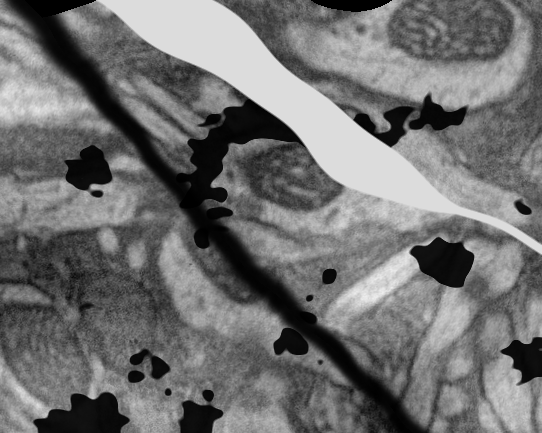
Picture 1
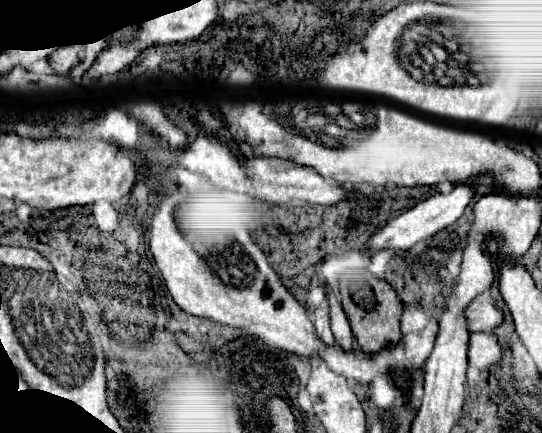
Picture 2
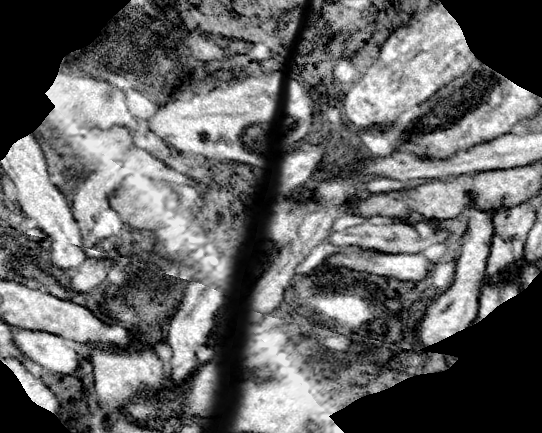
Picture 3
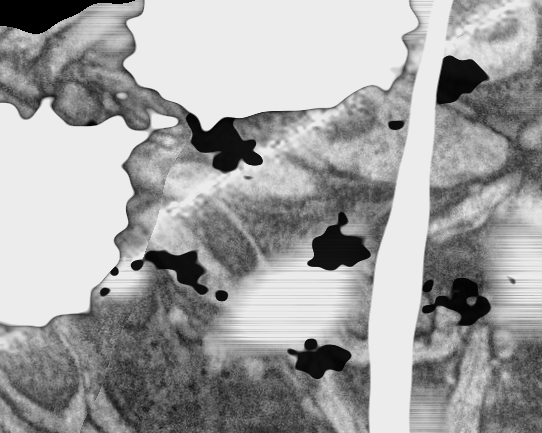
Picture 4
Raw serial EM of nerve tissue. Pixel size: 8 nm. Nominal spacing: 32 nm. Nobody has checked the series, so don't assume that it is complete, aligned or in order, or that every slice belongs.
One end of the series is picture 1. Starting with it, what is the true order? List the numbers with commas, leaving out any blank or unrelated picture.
1, 2, 3, 4

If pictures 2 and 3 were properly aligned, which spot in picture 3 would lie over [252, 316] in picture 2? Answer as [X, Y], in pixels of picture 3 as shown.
[213, 112]

